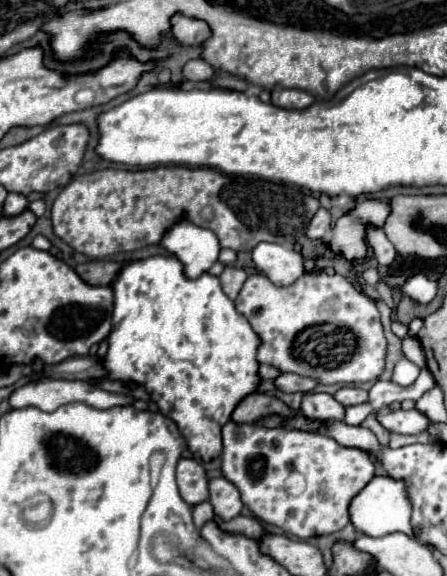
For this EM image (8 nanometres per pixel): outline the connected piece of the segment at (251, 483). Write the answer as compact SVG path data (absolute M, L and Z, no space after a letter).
M233 421L223 427L221 461L223 477L239 489L253 515L299 539L341 531L349 523L349 501L375 475L375 465L367 451L343 447L323 433L287 427L269 429Z

